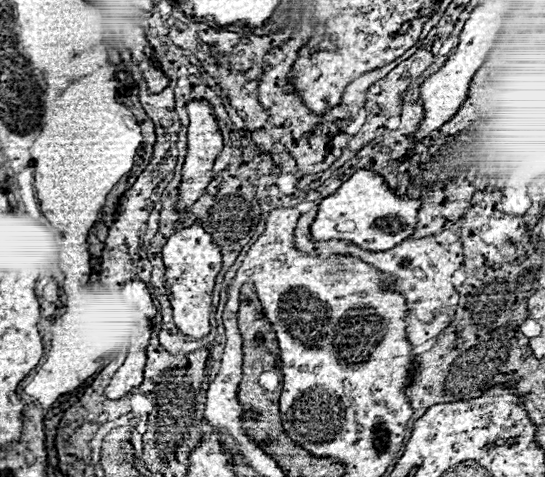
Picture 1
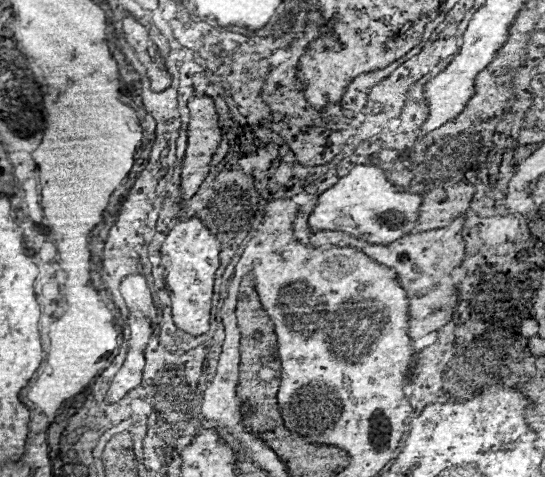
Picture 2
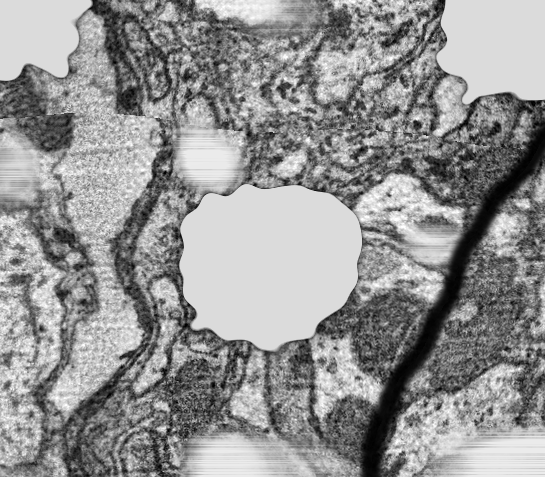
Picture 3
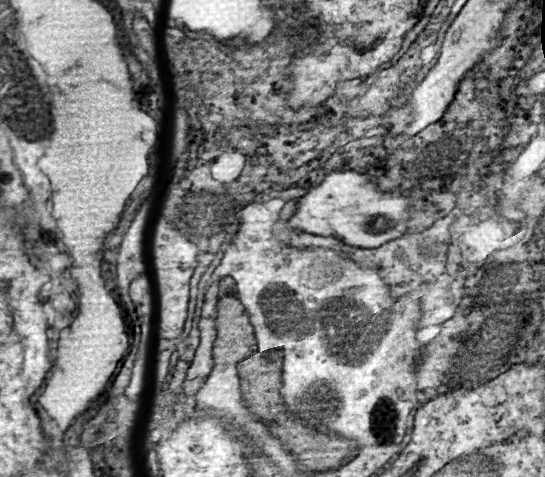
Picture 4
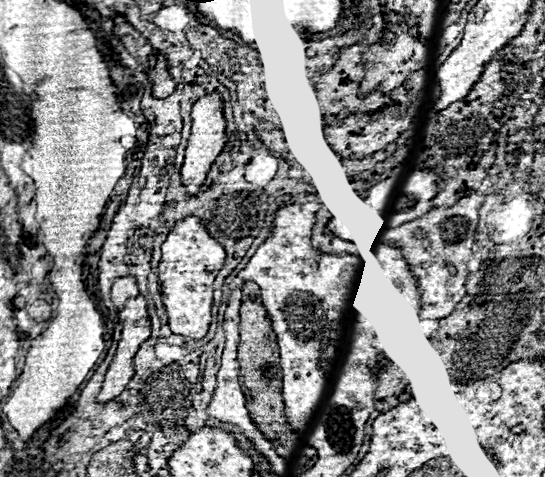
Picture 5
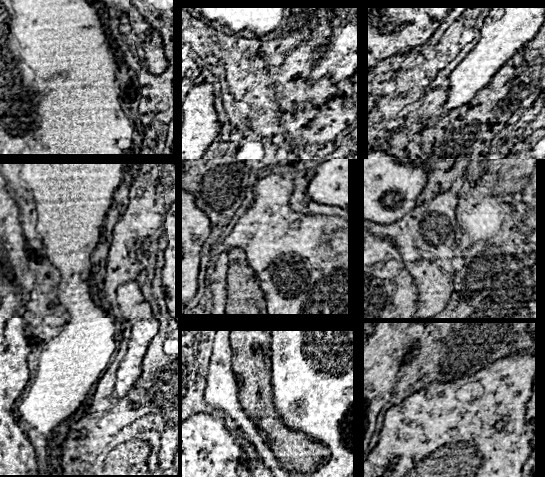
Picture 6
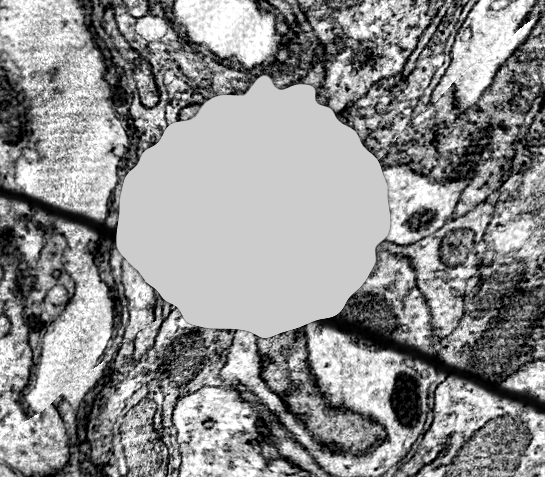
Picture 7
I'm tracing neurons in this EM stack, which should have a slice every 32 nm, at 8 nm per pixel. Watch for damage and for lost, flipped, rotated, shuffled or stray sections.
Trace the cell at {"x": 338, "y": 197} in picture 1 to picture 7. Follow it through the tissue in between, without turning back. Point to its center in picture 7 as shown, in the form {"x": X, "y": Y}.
{"x": 396, "y": 204}

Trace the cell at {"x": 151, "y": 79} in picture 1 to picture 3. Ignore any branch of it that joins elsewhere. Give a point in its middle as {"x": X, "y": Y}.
{"x": 159, "y": 82}

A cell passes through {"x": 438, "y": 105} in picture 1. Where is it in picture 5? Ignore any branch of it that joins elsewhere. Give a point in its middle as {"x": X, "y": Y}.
{"x": 502, "y": 10}

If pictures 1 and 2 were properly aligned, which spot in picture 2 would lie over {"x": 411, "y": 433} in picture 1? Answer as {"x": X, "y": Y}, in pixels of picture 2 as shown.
{"x": 409, "y": 431}

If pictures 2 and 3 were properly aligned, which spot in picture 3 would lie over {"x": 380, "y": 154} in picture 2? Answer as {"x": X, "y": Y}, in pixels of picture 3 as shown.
{"x": 414, "y": 163}

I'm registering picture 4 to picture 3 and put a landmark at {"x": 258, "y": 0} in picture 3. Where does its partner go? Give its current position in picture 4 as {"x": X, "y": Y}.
{"x": 233, "y": 10}

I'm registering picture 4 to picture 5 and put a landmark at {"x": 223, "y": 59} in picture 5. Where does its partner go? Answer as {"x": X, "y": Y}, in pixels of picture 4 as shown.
{"x": 191, "y": 60}

